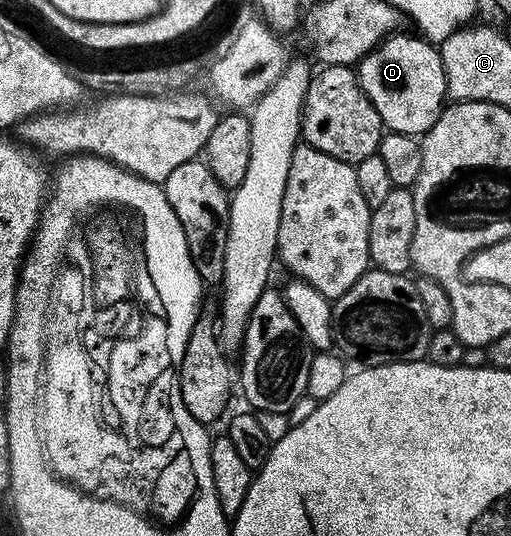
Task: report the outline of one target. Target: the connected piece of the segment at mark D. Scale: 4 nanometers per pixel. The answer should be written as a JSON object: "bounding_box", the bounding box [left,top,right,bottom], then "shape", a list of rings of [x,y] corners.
{"bounding_box":[356,32,448,136],"shape":[[[395,32],[378,43],[377,48],[369,50],[362,57],[361,62],[357,63],[356,73],[358,83],[364,88],[368,100],[372,100],[376,112],[380,112],[380,120],[387,131],[425,136],[432,128],[432,124],[436,124],[436,120],[441,116],[448,102],[442,51],[435,43],[427,42],[417,33],[414,33],[415,35],[406,33]]]}

